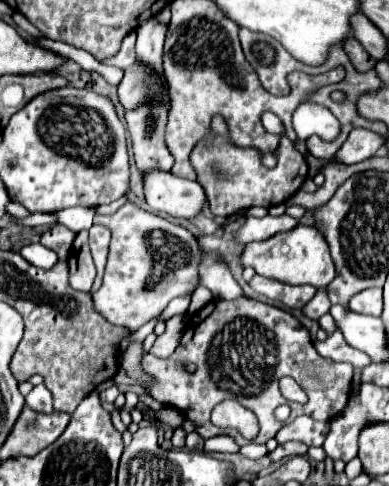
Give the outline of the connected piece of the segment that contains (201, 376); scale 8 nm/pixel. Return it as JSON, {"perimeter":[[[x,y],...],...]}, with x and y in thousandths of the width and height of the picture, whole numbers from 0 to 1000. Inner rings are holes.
{"perimeter":[[[617,609],[617,617],[540,617],[478,663],[468,700],[447,728],[432,737],[375,728],[365,737],[365,757],[401,782],[380,798],[380,811],[416,831],[458,840],[478,860],[504,868],[504,889],[519,901],[586,889],[540,868],[540,848],[571,823],[612,823],[663,860],[668,889],[658,897],[658,914],[684,914],[684,905],[710,897],[725,881],[725,868],[704,860],[704,844],[740,827],[715,802],[715,782],[725,774],[751,774],[792,811],[787,831],[740,827],[751,844],[740,868],[766,856],[838,868],[869,856],[889,835],[910,770],[905,749],[895,745],[848,745],[823,737],[802,712],[792,679],[751,646],[638,609]],[[478,741],[509,753],[499,770],[478,770],[463,757]]]}

